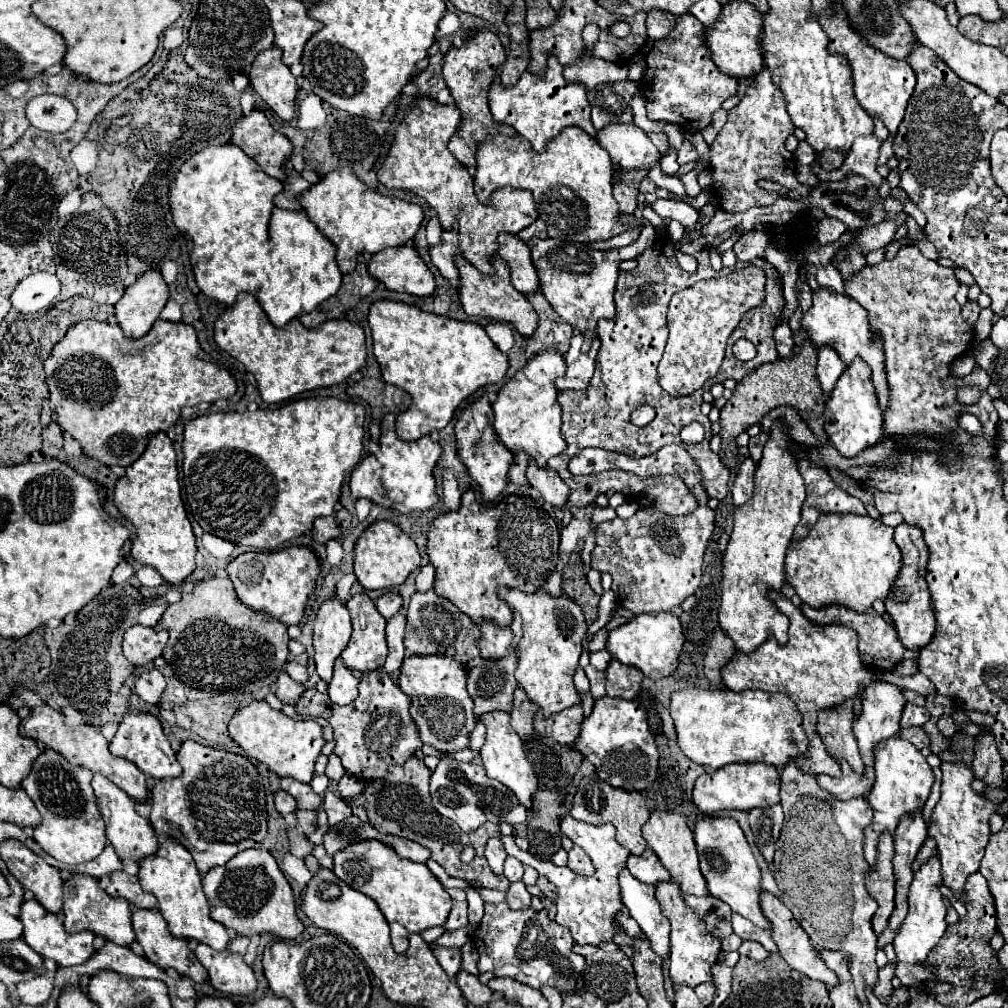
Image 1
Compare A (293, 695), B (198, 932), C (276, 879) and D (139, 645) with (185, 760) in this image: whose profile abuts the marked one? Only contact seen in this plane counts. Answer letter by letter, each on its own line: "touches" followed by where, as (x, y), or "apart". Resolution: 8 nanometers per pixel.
A: apart
B: touches (179, 842)
C: touches (230, 858)
D: apart

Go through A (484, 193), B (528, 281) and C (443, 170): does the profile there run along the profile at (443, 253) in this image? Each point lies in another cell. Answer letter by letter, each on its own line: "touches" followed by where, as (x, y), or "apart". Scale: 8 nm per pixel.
A: apart
B: apart
C: touches (458, 237)

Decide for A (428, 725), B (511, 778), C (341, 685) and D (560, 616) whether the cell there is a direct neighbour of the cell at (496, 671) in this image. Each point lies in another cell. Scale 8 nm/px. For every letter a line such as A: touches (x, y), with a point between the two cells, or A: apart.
A: touches (470, 697)
B: touches (494, 711)
C: apart
D: touches (516, 668)

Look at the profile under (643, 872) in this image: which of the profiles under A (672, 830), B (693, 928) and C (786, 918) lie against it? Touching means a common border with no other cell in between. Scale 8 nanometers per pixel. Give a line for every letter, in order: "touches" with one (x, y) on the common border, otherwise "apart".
A: touches (660, 862)
B: touches (663, 881)
C: apart

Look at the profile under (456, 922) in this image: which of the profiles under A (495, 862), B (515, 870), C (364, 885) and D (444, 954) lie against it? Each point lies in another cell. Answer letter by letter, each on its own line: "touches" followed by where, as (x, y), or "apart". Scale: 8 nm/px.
A: apart
B: apart
C: touches (451, 905)
D: apart

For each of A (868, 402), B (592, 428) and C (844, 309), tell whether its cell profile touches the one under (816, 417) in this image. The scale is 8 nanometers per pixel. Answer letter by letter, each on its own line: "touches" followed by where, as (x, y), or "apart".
A: touches (824, 421)
B: touches (723, 462)
C: touches (812, 342)

